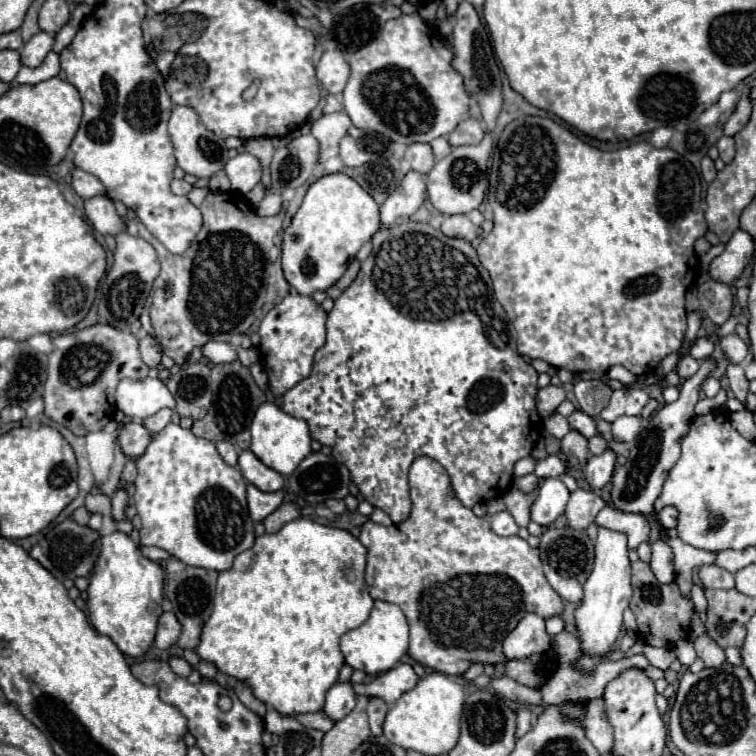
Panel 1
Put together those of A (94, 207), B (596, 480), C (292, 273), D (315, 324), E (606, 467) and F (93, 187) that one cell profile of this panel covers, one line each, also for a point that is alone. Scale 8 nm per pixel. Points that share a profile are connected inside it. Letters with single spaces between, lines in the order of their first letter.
A
B E
C
D
F

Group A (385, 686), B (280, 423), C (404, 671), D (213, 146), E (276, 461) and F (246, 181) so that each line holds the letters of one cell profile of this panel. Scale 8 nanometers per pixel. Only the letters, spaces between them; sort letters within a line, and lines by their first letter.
A C
B E
D
F

